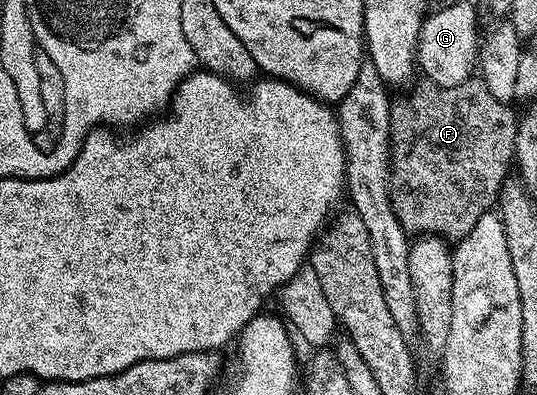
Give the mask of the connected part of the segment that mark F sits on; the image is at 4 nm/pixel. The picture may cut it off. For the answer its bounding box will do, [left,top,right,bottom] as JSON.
[389,78,519,242]

